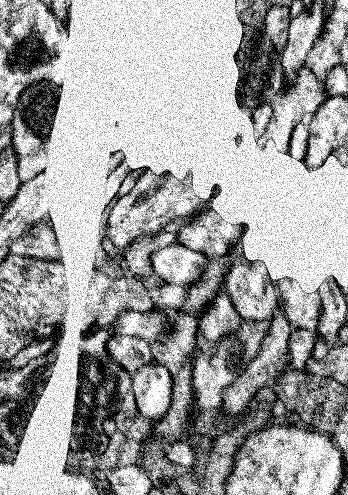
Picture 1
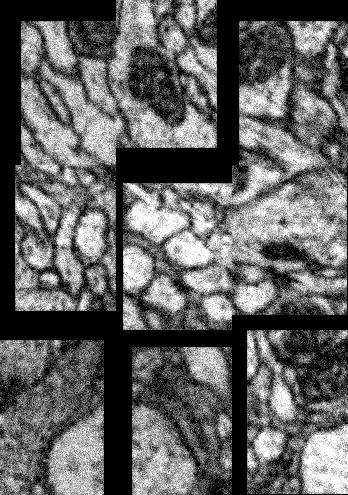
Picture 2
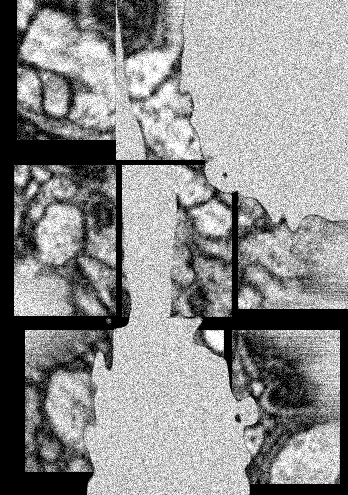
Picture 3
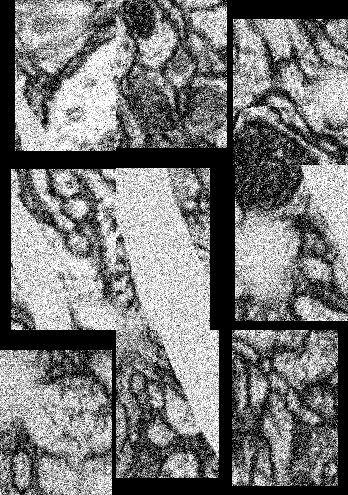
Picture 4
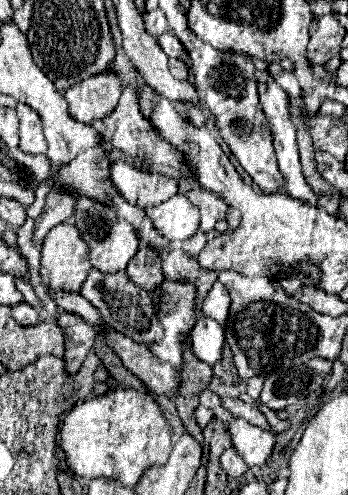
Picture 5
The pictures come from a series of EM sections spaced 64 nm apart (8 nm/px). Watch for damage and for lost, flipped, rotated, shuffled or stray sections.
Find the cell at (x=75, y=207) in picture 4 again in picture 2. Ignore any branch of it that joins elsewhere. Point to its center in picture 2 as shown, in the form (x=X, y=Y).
(x=174, y=39)

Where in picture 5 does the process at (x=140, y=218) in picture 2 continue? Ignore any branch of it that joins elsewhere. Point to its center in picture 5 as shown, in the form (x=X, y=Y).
(x=146, y=191)

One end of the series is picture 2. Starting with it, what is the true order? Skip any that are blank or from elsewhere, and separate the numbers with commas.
2, 1, 3, 5, 4

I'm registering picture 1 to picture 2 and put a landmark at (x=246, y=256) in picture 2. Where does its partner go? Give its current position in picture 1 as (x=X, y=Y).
(x=127, y=311)

